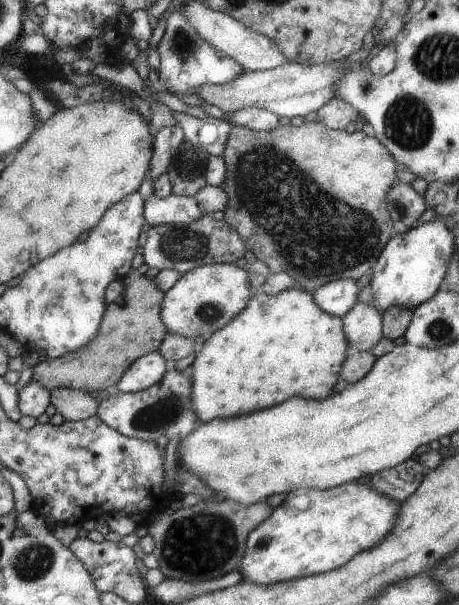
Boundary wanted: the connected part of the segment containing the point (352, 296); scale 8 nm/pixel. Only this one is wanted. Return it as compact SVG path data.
M337 279L317 287L313 296L324 311L342 317L358 303L357 296L360 291L356 280Z

